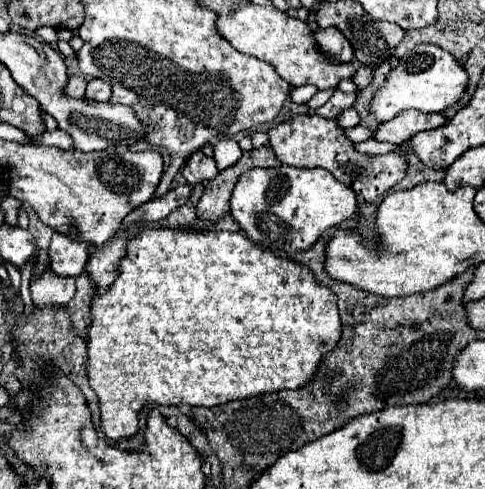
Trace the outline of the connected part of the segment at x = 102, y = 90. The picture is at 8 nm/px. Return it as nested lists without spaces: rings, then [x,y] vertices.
[[[94,79],[88,83],[88,89],[86,89],[86,95],[90,101],[108,101],[110,99],[110,83],[108,81],[102,81],[102,79]]]

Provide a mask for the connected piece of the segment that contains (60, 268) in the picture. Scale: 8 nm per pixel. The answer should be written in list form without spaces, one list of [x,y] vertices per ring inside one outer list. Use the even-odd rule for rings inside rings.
[[[62,233],[52,235],[50,267],[58,277],[80,277],[88,261],[88,245],[76,243]]]

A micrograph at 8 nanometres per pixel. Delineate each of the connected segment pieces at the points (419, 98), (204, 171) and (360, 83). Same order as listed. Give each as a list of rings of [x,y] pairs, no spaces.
[[[422,43],[410,55],[406,55],[406,61],[402,59],[390,71],[386,85],[380,91],[376,91],[372,99],[372,115],[380,123],[384,123],[408,109],[418,109],[424,113],[444,111],[462,99],[466,87],[468,87],[468,73],[464,65],[456,61],[454,55],[448,53],[446,49],[440,49],[438,45]]]
[[[202,151],[194,153],[194,155],[186,161],[186,165],[184,165],[184,169],[182,169],[182,175],[184,175],[184,179],[186,179],[190,185],[206,183],[206,181],[210,181],[216,173],[218,173],[216,161],[214,161],[212,157],[206,157]]]
[[[360,67],[352,81],[356,83],[358,91],[360,91],[360,89],[366,89],[368,85],[372,85],[372,69],[368,69],[368,67]]]

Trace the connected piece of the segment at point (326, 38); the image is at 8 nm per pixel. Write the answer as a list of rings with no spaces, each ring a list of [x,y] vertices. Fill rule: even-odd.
[[[328,27],[328,29],[316,29],[316,41],[322,53],[336,57],[342,63],[350,63],[354,61],[354,53],[352,53],[352,45],[348,43],[348,39],[340,33],[340,29]]]

